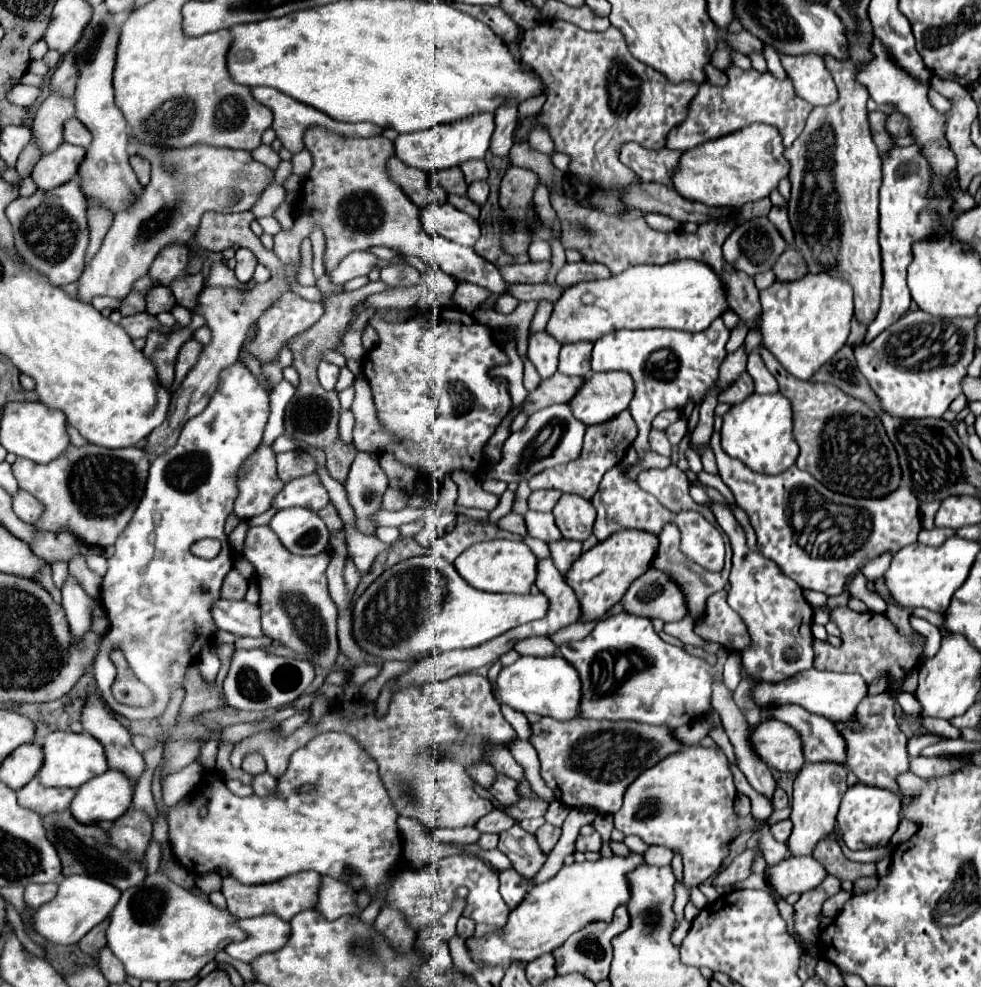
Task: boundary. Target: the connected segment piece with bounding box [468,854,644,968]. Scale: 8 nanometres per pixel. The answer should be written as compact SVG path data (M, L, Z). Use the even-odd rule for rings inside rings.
M630 854L626 858L612 856L600 858L596 862L574 862L572 866L564 866L554 878L544 884L532 886L528 898L510 912L506 926L500 936L482 938L480 946L472 946L468 950L470 958L478 968L502 966L506 962L532 962L534 958L556 950L570 934L584 928L592 920L612 920L616 906L628 902L628 882L626 874L642 864L644 858L640 854Z

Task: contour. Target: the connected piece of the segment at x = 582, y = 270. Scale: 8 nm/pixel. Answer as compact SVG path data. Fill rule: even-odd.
M576 262L576 264L564 264L562 270L556 276L558 286L574 286L578 282L586 280L596 280L596 278L610 278L610 270L604 264L596 262Z

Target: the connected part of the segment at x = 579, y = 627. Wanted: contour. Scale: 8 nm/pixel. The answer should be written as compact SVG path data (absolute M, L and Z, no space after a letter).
M592 620L592 622L578 622L578 624L572 624L572 626L564 628L564 632L560 630L560 634L554 634L554 636L552 636L552 640L554 640L556 644L564 644L564 642L568 642L568 640L584 638L584 636L588 636L588 634L590 634L590 630L592 630L592 626L596 626L596 622L600 622L600 620Z

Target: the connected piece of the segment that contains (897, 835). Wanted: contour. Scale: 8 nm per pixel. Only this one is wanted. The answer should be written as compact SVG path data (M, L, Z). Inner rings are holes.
M902 819L890 842L894 845L898 845L910 839L917 832L917 830L918 829L913 822Z

